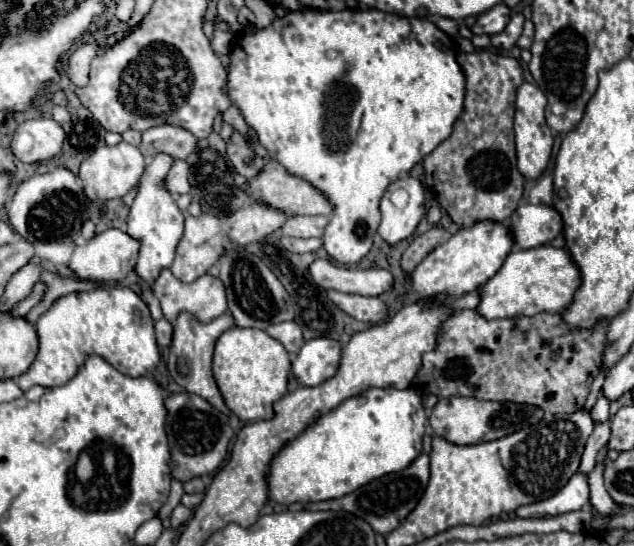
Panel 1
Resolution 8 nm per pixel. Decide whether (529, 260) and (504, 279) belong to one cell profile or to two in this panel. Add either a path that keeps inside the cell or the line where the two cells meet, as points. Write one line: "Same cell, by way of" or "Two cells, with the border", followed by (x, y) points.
Same cell, by way of (510, 266)

